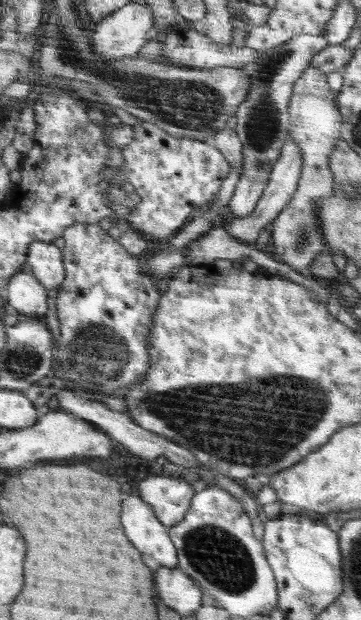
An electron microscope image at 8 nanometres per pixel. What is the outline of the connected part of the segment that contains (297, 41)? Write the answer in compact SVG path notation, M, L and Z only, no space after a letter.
M322 34L298 35L281 46L262 50L258 61L244 66L244 70L252 77L252 85L248 97L237 107L235 113L235 130L242 142L243 167L233 196L228 202L232 217L248 216L260 200L272 168L286 143L290 126L288 106L292 97L292 87L296 79L311 65L312 57L326 46L328 42Z

